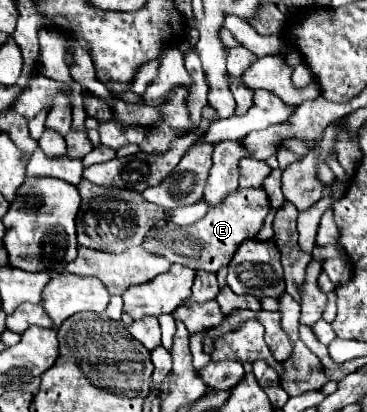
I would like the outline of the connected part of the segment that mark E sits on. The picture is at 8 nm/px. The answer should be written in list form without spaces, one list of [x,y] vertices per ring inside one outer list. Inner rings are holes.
[[[239,188],[235,192],[229,192],[219,208],[209,208],[209,212],[191,226],[173,228],[171,222],[165,222],[161,228],[151,230],[143,240],[143,248],[151,254],[167,258],[169,262],[179,262],[193,270],[217,272],[231,262],[241,242],[257,236],[267,214],[269,200],[263,188]]]

